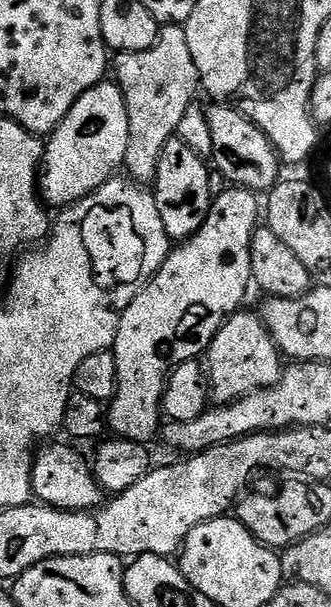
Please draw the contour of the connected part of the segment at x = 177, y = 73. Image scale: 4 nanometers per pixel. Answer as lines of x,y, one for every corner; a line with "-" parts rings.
164,25
153,48
145,48
145,52
116,53
113,78
125,96
129,116
129,148
123,166
134,181
154,183
161,148
175,137
177,124
181,124
181,116
185,116
185,108
192,106
196,101
195,93
201,90
197,64
193,64
193,52
189,52
186,29

